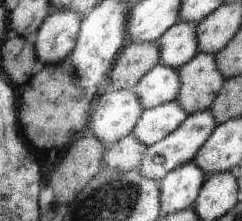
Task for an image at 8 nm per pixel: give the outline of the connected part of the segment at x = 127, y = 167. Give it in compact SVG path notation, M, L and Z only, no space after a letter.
M132 134L108 147L105 154L105 165L111 169L126 172L140 169L149 148L150 146Z

